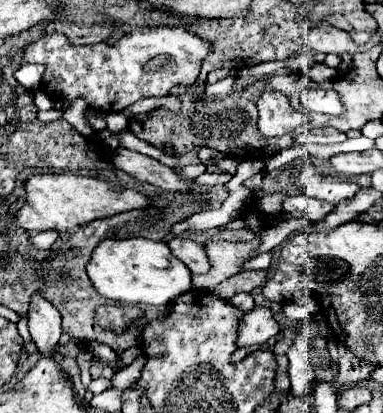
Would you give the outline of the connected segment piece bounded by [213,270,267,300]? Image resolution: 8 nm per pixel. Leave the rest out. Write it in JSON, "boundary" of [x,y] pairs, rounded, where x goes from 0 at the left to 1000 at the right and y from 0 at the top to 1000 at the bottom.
{"boundary":[[[640,654],[577,683],[567,697],[556,697],[556,712],[582,726],[603,726],[608,712],[619,707],[661,707],[666,697],[687,692],[692,678],[697,678],[697,654]]]}

